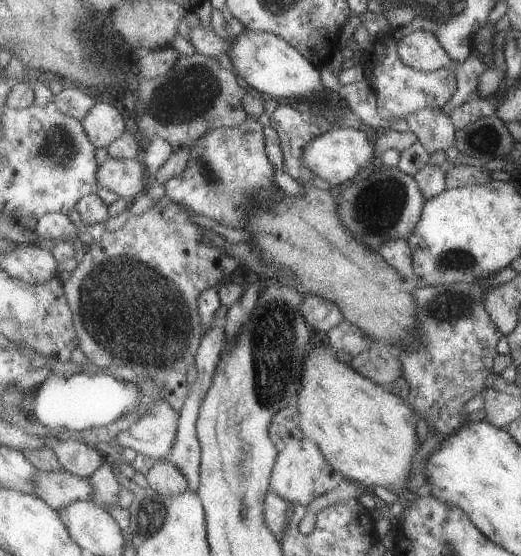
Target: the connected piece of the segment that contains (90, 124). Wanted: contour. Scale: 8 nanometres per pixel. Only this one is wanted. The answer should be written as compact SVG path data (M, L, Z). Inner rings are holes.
M99 98L82 122L97 148L107 148L126 131L124 115L107 98Z

